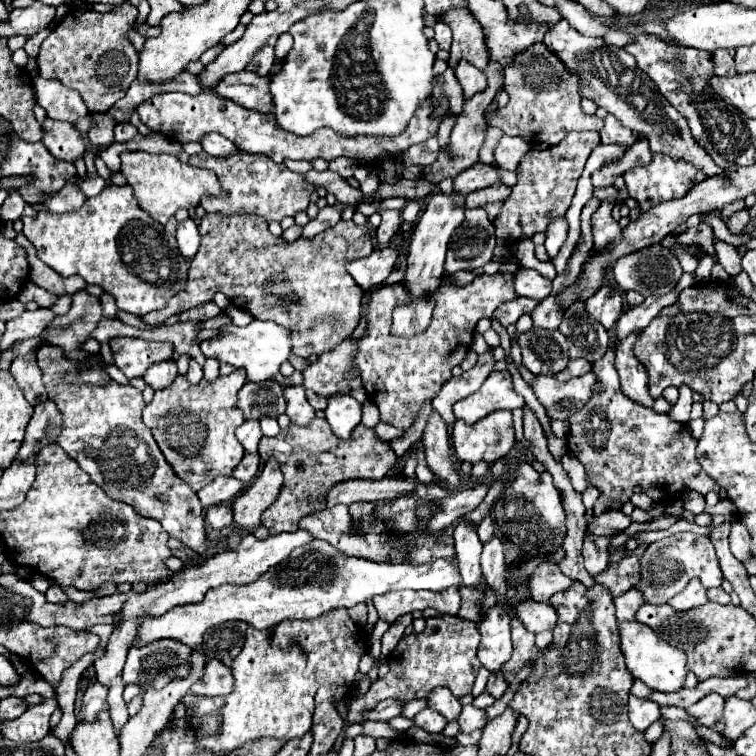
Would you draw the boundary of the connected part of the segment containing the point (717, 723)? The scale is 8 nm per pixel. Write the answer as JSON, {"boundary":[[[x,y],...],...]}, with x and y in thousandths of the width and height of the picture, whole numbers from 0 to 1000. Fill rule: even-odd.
{"boundary":[[[938,918],[933,923],[927,923],[925,929],[919,929],[909,942],[914,947],[919,947],[930,960],[954,968],[959,963],[959,955],[954,950],[956,944],[956,934],[959,934],[959,923],[951,918]]]}

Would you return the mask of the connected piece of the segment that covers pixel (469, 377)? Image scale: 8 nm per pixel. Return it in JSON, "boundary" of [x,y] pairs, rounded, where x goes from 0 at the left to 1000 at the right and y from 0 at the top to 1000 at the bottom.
{"boundary":[[[647,460],[642,468],[631,471],[631,481],[612,492],[604,500],[597,500],[578,521],[578,526],[573,526],[573,540],[583,548],[583,553],[597,563],[602,558],[602,548],[599,548],[599,534],[604,529],[612,529],[618,524],[623,524],[626,519],[631,519],[636,513],[636,508],[642,505],[642,500],[647,497],[647,492],[652,489],[655,474],[652,474],[652,460]]]}

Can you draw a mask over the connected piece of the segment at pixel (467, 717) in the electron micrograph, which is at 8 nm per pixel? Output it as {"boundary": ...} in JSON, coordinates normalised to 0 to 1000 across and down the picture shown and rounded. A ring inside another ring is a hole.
{"boundary":[[[618,931],[612,934],[612,942],[610,947],[604,950],[607,960],[610,960],[610,968],[626,968],[626,966],[639,966],[639,955],[644,955],[644,947],[639,944],[639,939]]]}

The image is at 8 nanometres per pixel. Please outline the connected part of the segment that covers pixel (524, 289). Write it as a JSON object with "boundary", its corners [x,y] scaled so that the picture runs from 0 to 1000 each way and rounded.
{"boundary":[[[684,357],[681,362],[684,392],[697,392],[705,397],[721,397],[729,389],[729,370],[716,365],[710,357]]]}

